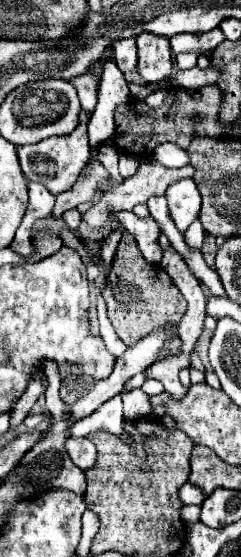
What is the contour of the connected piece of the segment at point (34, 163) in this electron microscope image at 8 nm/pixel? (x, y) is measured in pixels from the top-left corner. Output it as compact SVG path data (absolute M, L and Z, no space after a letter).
M81 109L79 124L72 134L54 136L54 138L48 138L44 142L38 142L38 144L32 144L32 146L18 146L16 148L18 150L18 158L20 158L20 166L22 166L22 172L26 174L26 178L44 184L54 196L60 194L60 192L66 192L68 188L72 188L72 184L78 180L82 168L90 160L87 133L89 119L89 114L86 114Z

